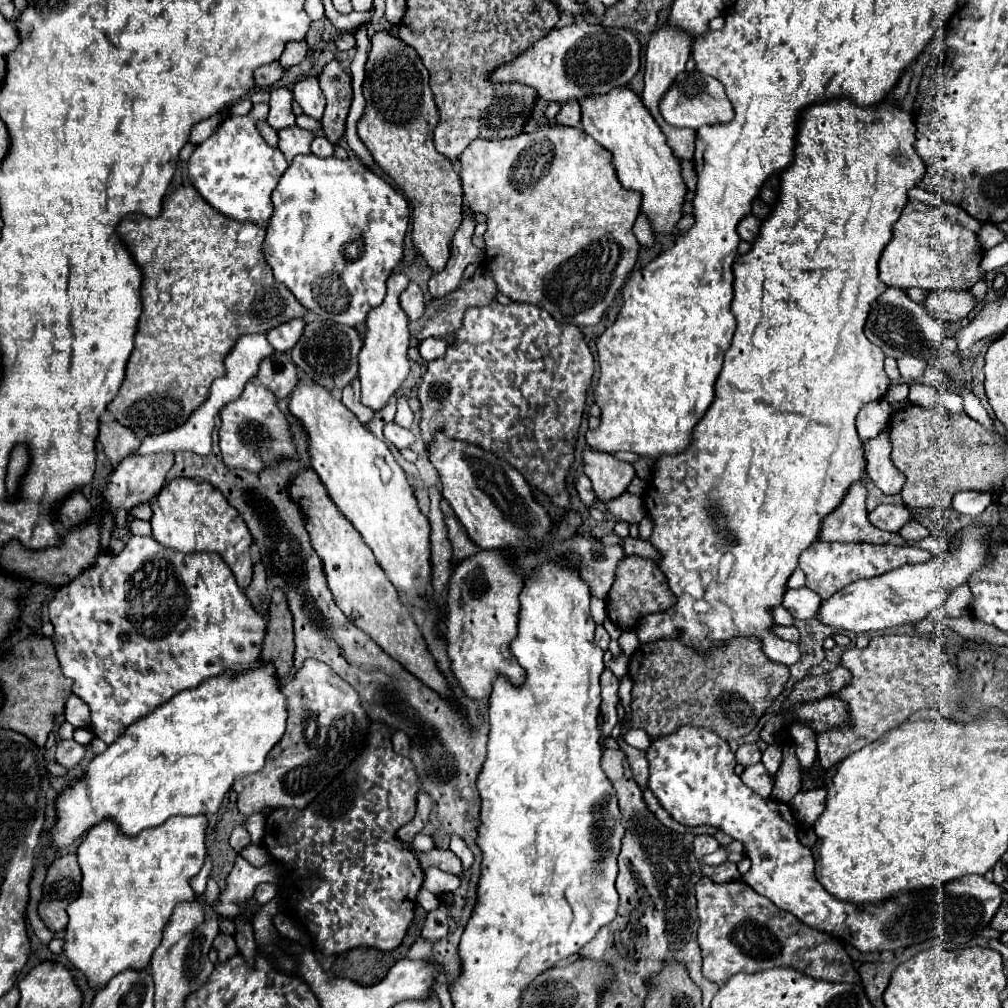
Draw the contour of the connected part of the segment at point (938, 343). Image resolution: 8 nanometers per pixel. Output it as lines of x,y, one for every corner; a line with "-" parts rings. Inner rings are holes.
887,289
877,301
871,303
865,335
869,337
871,343
881,347
881,351
887,357
901,359
905,355
913,355
925,359
929,367
935,367
937,361
943,357
943,341
945,341
943,325
937,319
929,317
923,305
911,301
899,289

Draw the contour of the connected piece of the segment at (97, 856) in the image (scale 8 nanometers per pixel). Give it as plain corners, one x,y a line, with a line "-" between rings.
177,815
155,829
145,829
135,837
123,837
111,821
103,821
87,833
77,849
81,867
81,893
69,903
67,915
69,923
65,929
63,953
71,965
87,977
89,987
95,991
105,987
115,975
133,969
141,971
149,967
151,955
161,943
163,927
169,921
173,907
179,901
191,901
195,897
189,879
197,875
203,867
205,849
205,827
207,819
203,815

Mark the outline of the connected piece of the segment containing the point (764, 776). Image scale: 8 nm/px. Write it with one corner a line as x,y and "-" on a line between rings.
755,763
745,767
745,771
741,773
741,781
753,789
755,793
759,793
761,797
769,797
771,789
773,789
773,777
767,773
767,769
763,767
763,763

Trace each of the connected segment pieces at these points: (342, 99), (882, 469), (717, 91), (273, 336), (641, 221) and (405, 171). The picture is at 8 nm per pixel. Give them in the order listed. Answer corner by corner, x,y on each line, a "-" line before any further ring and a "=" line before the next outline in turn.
331,61
325,65
319,81
327,99
321,127
325,137
337,145
345,135
345,119
351,107
351,77
339,67
337,61
=
885,427
877,437
865,443
867,475
885,495
895,495
903,487
905,475
891,463
889,453
891,453
891,443
887,439
887,427
=
685,71
685,73
677,75
671,89
665,93
659,109
667,123
671,123
673,127
689,127
689,129
699,129
701,125
727,123
735,117
733,105
727,99
727,93
725,93
721,81
717,81
711,75
703,75
699,71
693,71
693,73
=
303,319
287,321
287,323
279,325
279,327
269,329
267,341
269,341
277,351
285,353
285,351
293,349
293,345
299,341
299,337
301,337
301,333
303,333
303,327
305,327
=
641,213
641,215
637,217
637,221
635,221
635,225
633,225
633,233
635,233
635,237
637,237
637,241
639,241
641,247
647,247
647,249
649,249
649,247
653,245
655,233
653,233
651,223
649,223
649,219
645,217
645,213
=
379,31
371,37
365,79
365,115
357,133
371,151
375,163
397,183
411,205
413,245
427,267
439,273
451,255
451,237
461,223
463,189
453,163
441,157
433,145
433,129
439,121
437,105
429,89
429,71
415,49
399,37

